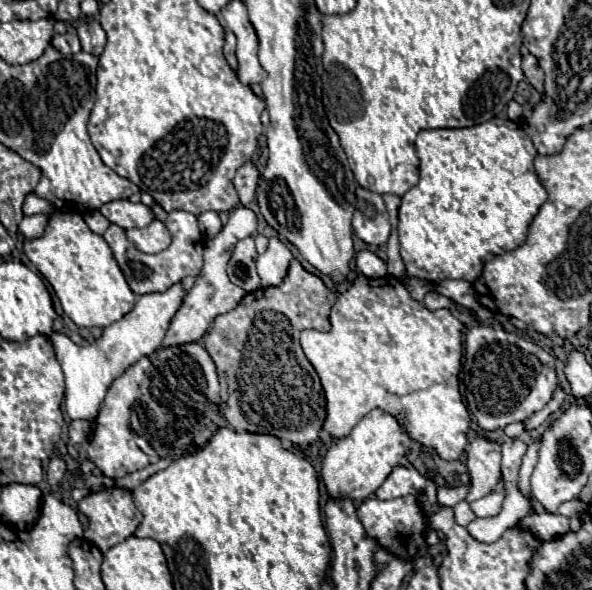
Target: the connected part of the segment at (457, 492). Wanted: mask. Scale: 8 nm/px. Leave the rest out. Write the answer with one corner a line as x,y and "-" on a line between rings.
469,484
453,486
453,488
449,488
449,486
439,486
439,488
437,488
437,502
439,502
441,506
455,506
457,502
461,502
461,500
467,496
469,488
471,488

